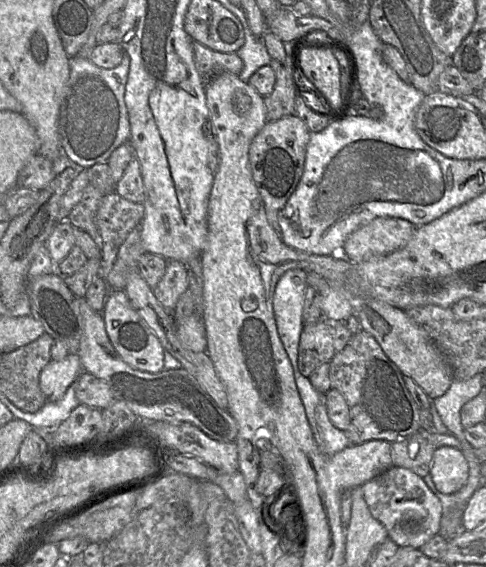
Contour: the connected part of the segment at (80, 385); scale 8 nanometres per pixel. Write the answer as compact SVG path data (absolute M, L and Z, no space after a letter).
M83 371L75 381L75 395L79 404L105 410L114 398L109 386L101 379Z

